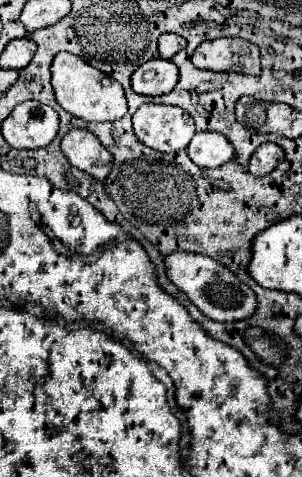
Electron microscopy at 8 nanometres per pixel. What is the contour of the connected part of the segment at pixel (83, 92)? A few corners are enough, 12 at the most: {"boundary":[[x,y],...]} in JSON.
{"boundary":[[70,52],[56,54],[58,104],[86,122],[128,112],[122,86]]}

